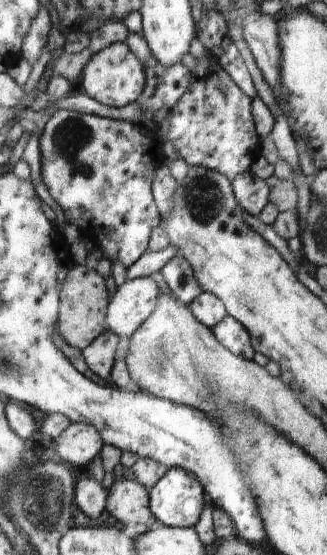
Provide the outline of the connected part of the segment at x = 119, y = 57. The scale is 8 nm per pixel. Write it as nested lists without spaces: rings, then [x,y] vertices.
[[[117,42],[93,54],[84,66],[80,78],[86,94],[100,104],[122,108],[133,103],[142,94],[145,72],[141,60],[123,42]]]

